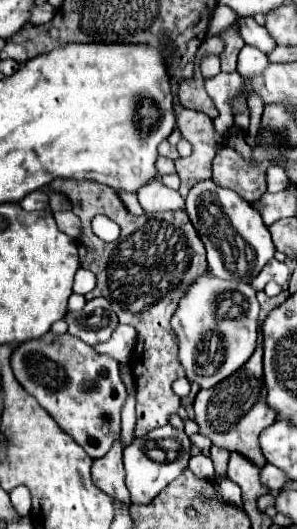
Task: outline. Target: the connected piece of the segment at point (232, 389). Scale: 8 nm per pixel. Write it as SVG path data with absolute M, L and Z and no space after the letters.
M260 296L260 304L262 304L262 312L258 322L258 346L252 358L242 368L238 368L232 376L216 384L214 388L200 390L194 400L194 420L200 426L200 434L208 436L220 448L244 454L246 458L254 460L254 464L258 466L266 462L262 456L258 436L264 428L274 424L278 416L266 402L266 386L264 386L264 372L262 372L262 326L260 326L268 314L266 310L272 310L276 306L276 300L272 304L268 296Z

